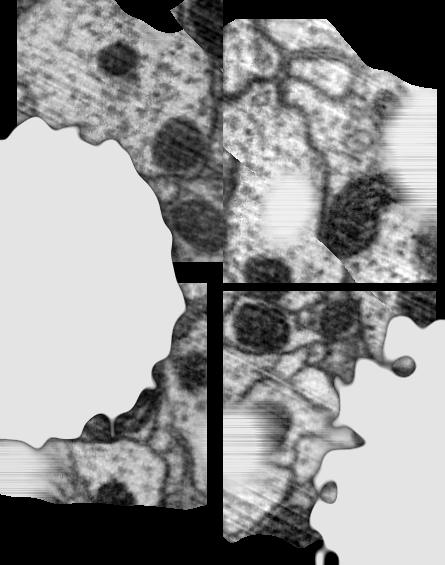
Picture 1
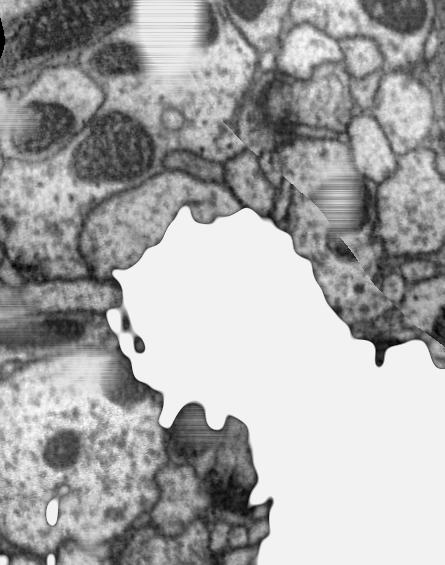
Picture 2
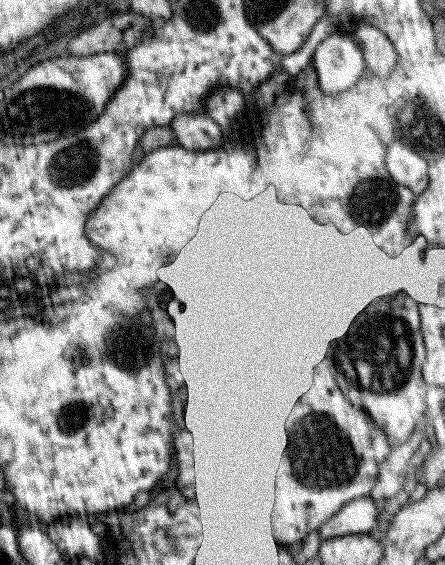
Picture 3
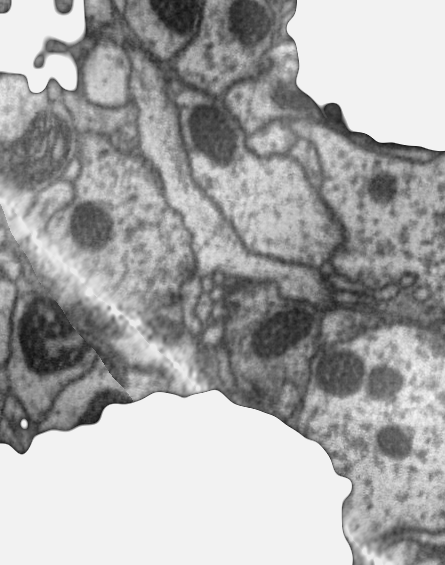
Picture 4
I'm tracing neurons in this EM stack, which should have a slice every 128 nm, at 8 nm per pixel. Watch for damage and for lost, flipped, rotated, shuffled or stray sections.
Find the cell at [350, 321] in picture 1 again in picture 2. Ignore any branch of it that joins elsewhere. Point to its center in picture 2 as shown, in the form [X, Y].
[210, 172]

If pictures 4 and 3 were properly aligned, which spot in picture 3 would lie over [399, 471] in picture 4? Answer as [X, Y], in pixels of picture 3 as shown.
[70, 442]

